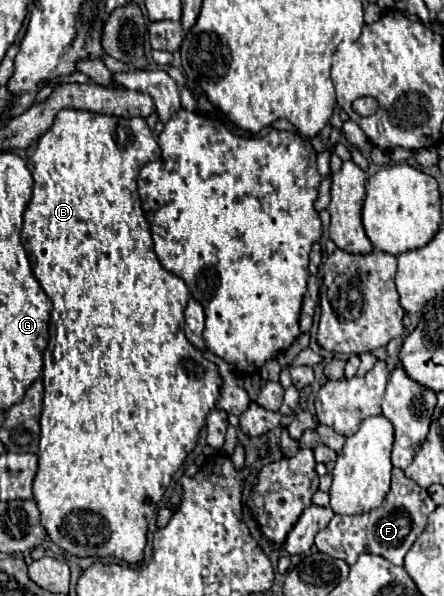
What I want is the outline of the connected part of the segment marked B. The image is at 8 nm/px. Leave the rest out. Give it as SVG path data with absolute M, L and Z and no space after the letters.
M60 110L52 128L38 138L36 150L28 158L28 170L34 178L34 194L24 212L24 226L20 232L22 246L28 252L32 272L48 298L54 304L52 322L50 322L50 342L44 350L44 406L40 416L40 454L38 454L38 474L34 480L34 500L42 514L42 524L48 536L66 552L74 556L114 556L128 564L138 564L144 556L146 546L146 514L156 512L156 504L164 496L166 486L170 484L174 472L182 466L190 450L194 450L198 434L206 424L208 412L216 406L220 396L220 374L216 366L204 358L204 354L194 348L184 336L184 308L190 300L190 292L184 280L168 272L156 252L150 232L150 224L140 206L136 180L140 168L152 160L160 158L160 148L152 130L144 118L118 118L96 114L88 110Z

